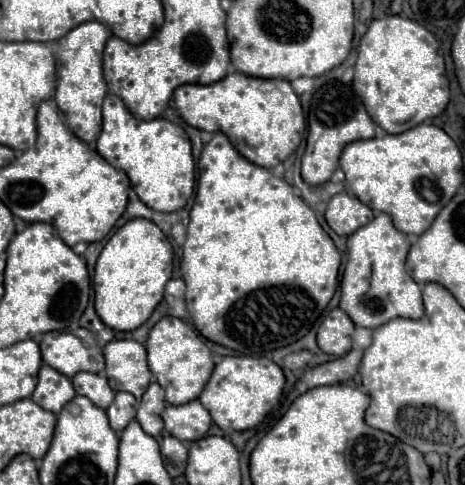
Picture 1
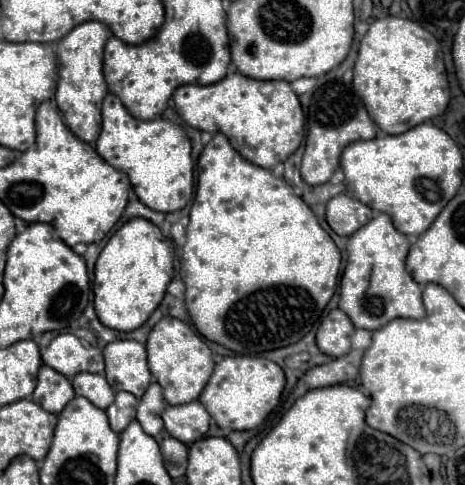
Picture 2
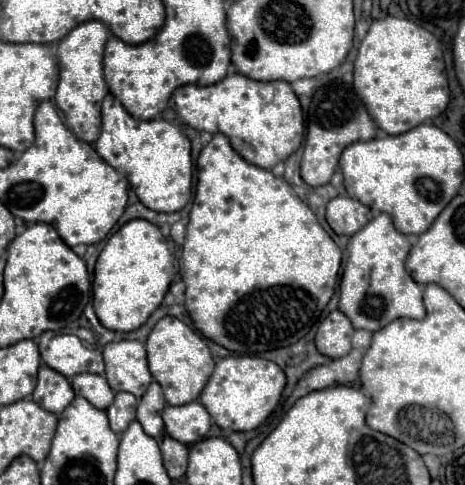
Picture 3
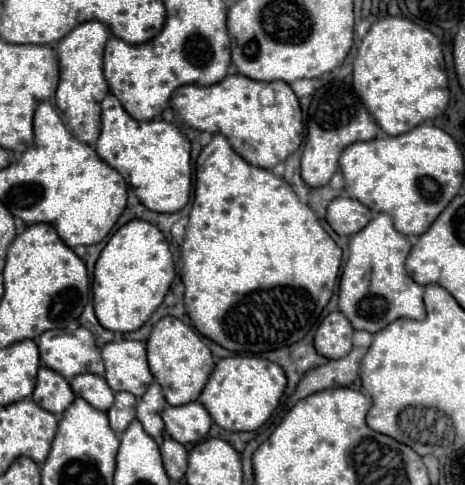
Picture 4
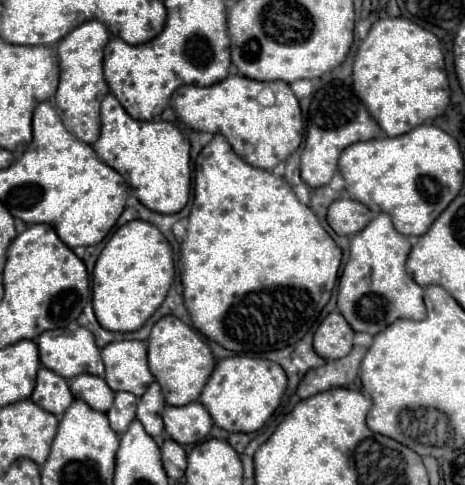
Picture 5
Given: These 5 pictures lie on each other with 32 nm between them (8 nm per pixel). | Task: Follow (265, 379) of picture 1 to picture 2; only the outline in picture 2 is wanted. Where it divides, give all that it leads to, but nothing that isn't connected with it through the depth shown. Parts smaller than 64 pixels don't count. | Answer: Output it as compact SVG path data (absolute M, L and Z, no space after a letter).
M226 356L216 364L214 374L200 394L200 402L222 430L252 430L274 410L284 390L284 382L282 368L268 358Z

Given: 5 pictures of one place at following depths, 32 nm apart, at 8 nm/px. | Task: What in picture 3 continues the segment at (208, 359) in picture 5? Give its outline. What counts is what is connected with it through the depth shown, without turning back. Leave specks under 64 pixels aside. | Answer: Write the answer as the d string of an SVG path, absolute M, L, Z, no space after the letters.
M164 316L152 328L148 342L146 342L146 350L148 350L150 372L156 378L156 382L162 386L164 398L168 404L180 406L180 404L188 404L200 396L202 388L206 386L206 382L214 370L214 360L212 360L212 354L210 354L210 348L206 346L206 342L188 324L184 324L178 318Z

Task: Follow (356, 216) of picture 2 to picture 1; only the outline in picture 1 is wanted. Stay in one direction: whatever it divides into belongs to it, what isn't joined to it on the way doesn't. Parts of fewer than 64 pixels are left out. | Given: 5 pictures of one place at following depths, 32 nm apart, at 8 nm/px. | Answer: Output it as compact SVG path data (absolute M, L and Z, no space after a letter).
M336 194L328 202L326 222L336 234L350 236L358 228L366 226L370 220L374 222L374 218L378 218L380 214L386 214L386 212L370 210L366 204L362 204L358 198L350 194Z

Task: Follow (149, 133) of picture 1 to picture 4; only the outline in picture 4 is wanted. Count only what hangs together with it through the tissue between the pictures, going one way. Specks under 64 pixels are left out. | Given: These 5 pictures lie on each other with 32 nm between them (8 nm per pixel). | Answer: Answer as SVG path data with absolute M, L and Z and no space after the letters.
M106 94L101 102L101 132L96 142L98 156L110 164L114 170L118 170L134 188L138 200L154 210L154 212L178 212L188 204L193 182L192 164L190 164L190 140L170 122L166 120L150 120L150 122L138 122L134 120L122 104L116 100L116 96Z

